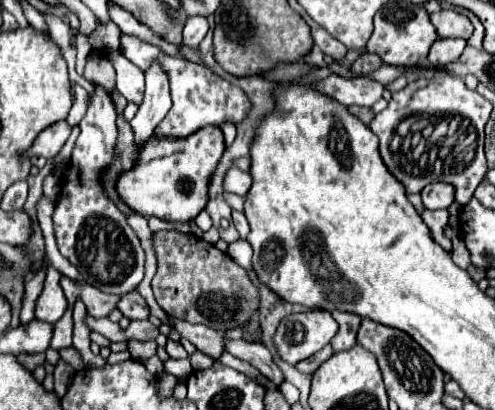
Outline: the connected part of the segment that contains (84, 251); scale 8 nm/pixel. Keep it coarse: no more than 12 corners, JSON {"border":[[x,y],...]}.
{"border":[[93,84],[71,154],[79,188],[53,214],[59,252],[87,284],[127,294],[145,252],[103,196],[117,112]]}

